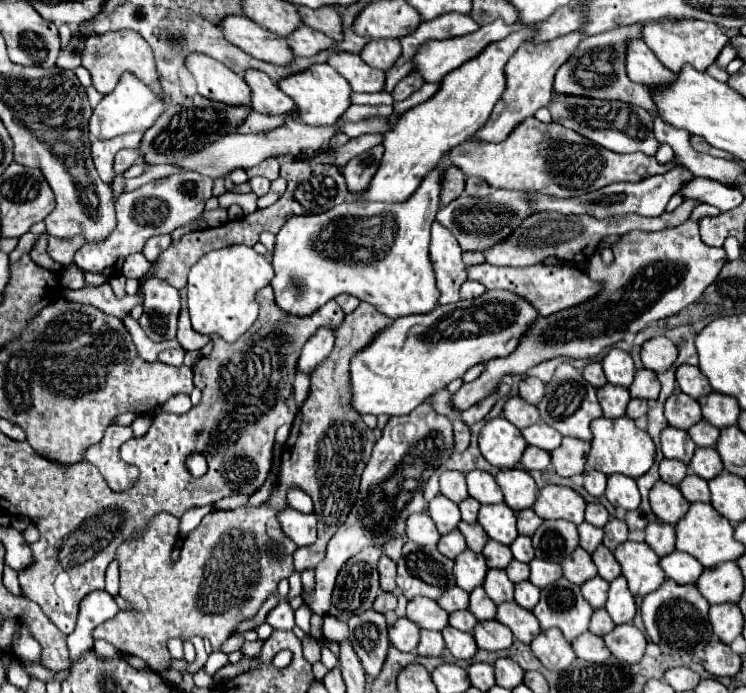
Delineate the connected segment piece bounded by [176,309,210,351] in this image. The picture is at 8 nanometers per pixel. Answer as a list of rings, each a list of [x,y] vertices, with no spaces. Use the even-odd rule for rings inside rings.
[[[182,309],[180,311],[180,317],[178,317],[178,335],[176,339],[180,341],[180,345],[186,349],[186,351],[198,351],[202,349],[210,339],[206,335],[200,335],[192,329],[190,325],[190,319],[188,319],[188,309]]]

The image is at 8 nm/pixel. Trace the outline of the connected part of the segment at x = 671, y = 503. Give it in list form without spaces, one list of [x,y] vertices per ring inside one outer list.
[[[660,481],[658,485],[652,487],[650,505],[652,505],[652,511],[656,513],[656,517],[670,525],[676,525],[690,509],[690,503],[684,499],[682,491],[676,485],[670,485],[664,481]]]

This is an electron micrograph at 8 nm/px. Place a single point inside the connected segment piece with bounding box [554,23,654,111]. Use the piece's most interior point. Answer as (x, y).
(597, 69)

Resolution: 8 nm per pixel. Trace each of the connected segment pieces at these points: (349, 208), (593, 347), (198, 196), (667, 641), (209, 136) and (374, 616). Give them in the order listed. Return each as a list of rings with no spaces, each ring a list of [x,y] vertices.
[[[434,169],[410,197],[408,203],[342,203],[330,211],[318,215],[294,215],[286,219],[276,233],[276,245],[272,253],[274,279],[272,289],[276,303],[292,315],[308,315],[322,307],[328,299],[340,293],[350,293],[360,301],[374,305],[382,315],[396,319],[414,313],[430,313],[440,299],[440,291],[434,281],[434,271],[428,255],[430,227],[440,209],[438,181],[442,169]]]
[[[686,221],[678,227],[672,229],[664,229],[664,231],[656,231],[656,233],[642,233],[642,231],[630,231],[630,235],[624,235],[622,241],[616,245],[614,249],[614,261],[612,265],[604,265],[600,255],[592,255],[590,257],[590,279],[600,283],[600,291],[576,305],[576,307],[568,307],[564,311],[558,311],[554,315],[548,317],[538,317],[534,319],[534,323],[526,329],[526,333],[522,335],[518,347],[508,355],[508,357],[496,357],[490,359],[486,363],[486,371],[472,383],[464,383],[454,395],[452,395],[452,403],[456,409],[464,411],[468,407],[472,407],[474,403],[478,403],[480,399],[484,399],[486,395],[494,393],[498,389],[498,383],[502,381],[504,375],[524,375],[528,369],[536,367],[542,361],[554,359],[554,357],[570,357],[570,359],[592,359],[596,357],[604,347],[612,347],[614,343],[622,341],[624,337],[628,337],[630,333],[636,335],[638,331],[642,331],[648,323],[656,323],[660,319],[666,319],[670,315],[676,315],[680,309],[688,307],[690,303],[694,303],[702,291],[718,277],[718,271],[722,269],[722,265],[726,263],[726,253],[722,247],[710,247],[706,245],[700,235],[698,235],[698,221]]]
[[[196,171],[154,179],[130,193],[124,193],[116,201],[116,219],[118,219],[116,229],[106,239],[85,244],[78,249],[78,253],[74,255],[74,263],[84,271],[100,273],[104,277],[114,277],[120,273],[126,255],[142,251],[144,243],[152,235],[172,233],[174,229],[200,217],[204,211],[204,203],[210,197],[212,197],[212,179]]]
[[[666,579],[662,583],[662,587],[658,587],[656,591],[648,593],[640,607],[648,637],[666,655],[676,655],[676,653],[698,655],[704,651],[706,643],[712,637],[708,609],[710,609],[710,603],[702,597],[702,593],[698,591],[696,585],[678,585],[670,579]]]
[[[192,95],[186,97],[182,103],[168,107],[158,121],[144,133],[142,143],[138,147],[140,157],[146,161],[146,165],[160,165],[160,163],[178,163],[180,159],[202,151],[204,145],[214,143],[220,135],[230,135],[234,133],[242,121],[250,115],[250,107],[244,105],[226,105],[226,103],[216,103],[212,105],[206,97],[202,95]]]
[[[374,609],[354,615],[348,621],[350,643],[360,657],[368,675],[378,677],[388,655],[388,623],[386,617]]]

